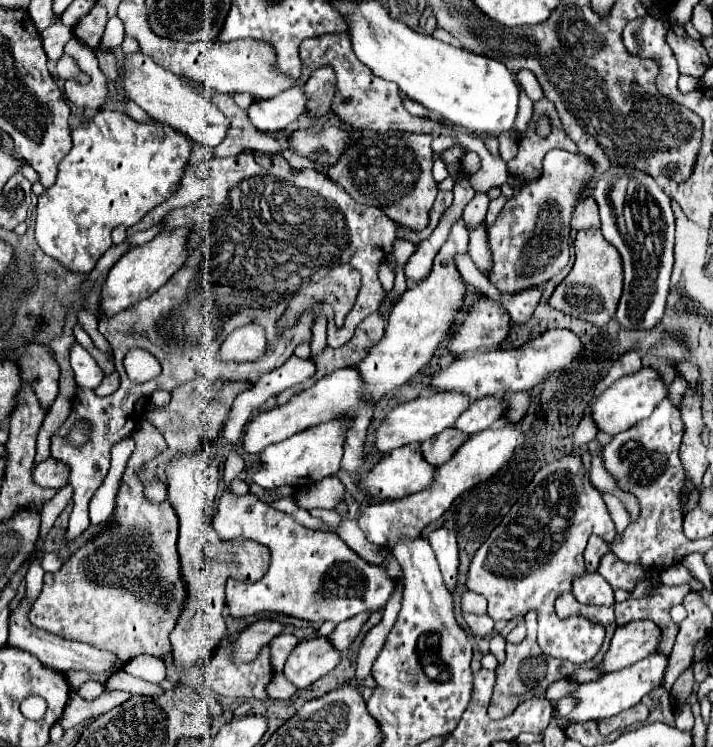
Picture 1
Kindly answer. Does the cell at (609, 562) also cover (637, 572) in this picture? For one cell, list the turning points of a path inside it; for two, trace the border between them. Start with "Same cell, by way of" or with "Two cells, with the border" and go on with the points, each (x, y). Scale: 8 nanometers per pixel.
Same cell, by way of (607, 573), (618, 583)

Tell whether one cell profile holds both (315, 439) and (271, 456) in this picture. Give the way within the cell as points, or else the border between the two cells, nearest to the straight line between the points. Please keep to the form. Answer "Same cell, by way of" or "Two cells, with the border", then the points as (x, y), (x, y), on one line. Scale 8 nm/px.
Same cell, by way of (297, 447), (284, 460)

